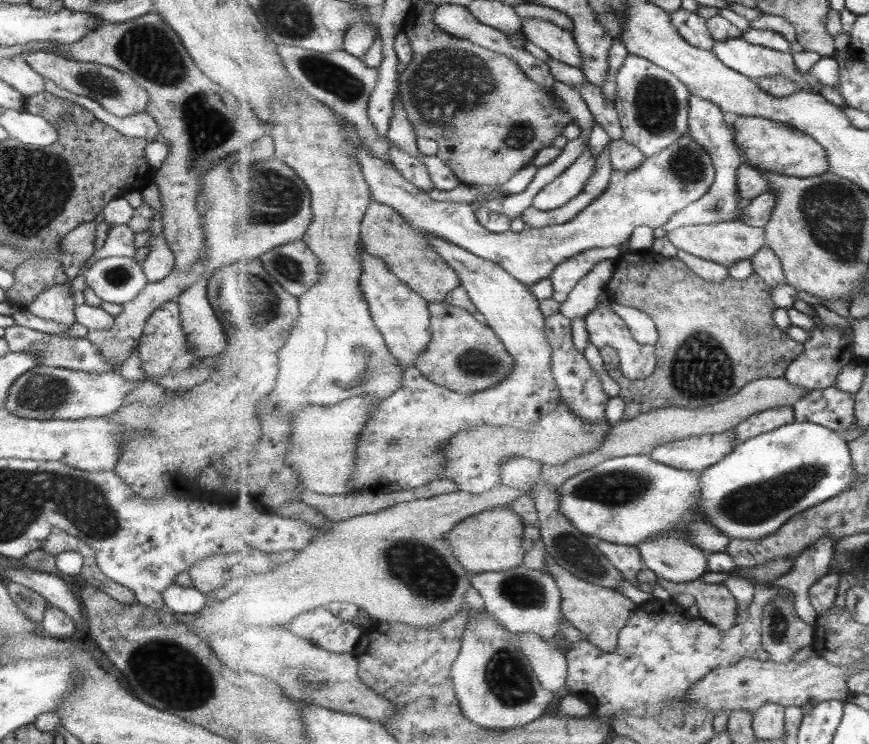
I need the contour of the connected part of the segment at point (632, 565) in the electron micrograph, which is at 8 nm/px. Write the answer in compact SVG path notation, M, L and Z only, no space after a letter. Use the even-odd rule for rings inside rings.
M599 540L601 552L620 570L633 585L637 584L637 574L646 566L638 546L626 543Z

